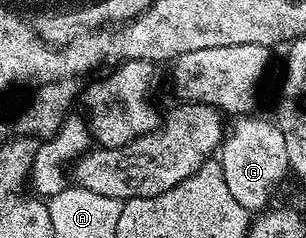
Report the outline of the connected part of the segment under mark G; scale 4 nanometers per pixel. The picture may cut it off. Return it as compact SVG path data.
M254 115L237 118L227 128L218 155L234 201L249 213L261 212L269 206L268 201L290 171L286 141L279 124L256 118Z

